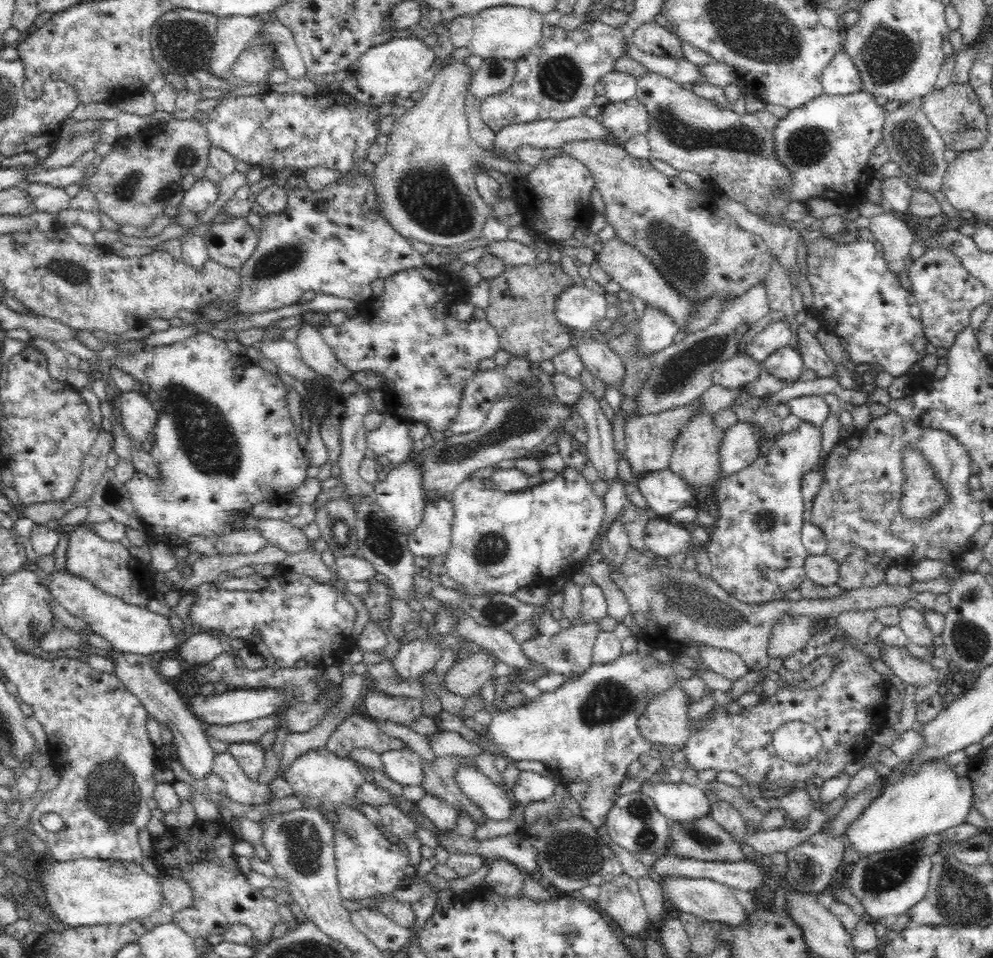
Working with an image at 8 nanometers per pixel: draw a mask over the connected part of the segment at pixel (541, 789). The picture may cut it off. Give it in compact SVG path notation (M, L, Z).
M521 770L511 787L518 805L527 806L535 800L544 800L555 788L556 781L539 773Z

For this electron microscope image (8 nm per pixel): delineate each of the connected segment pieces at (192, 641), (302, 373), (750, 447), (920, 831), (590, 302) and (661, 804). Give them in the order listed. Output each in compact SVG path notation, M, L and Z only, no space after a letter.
M203 630L190 636L174 654L180 657L185 667L194 667L201 662L210 662L219 654L225 653L222 646L222 638L218 631Z
M264 339L258 343L262 358L272 361L279 371L309 384L312 384L312 380L316 380L316 372L304 363L294 342L285 339L272 341Z
M738 422L723 432L719 448L718 477L729 478L732 474L750 466L762 454L759 444L766 436L750 423Z
M931 762L917 774L904 774L898 782L884 787L874 797L862 814L844 830L846 849L858 853L861 858L870 857L944 833L966 823L972 800L973 788L969 778L956 777L950 766Z
M570 285L556 298L555 319L574 332L591 332L606 316L608 304L604 294L586 285Z
M649 778L640 783L639 791L648 796L660 814L670 822L690 822L711 811L700 785L690 785L684 781L654 783Z

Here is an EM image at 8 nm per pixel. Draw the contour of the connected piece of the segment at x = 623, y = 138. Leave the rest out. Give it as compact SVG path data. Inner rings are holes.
M635 96L623 101L608 101L601 106L595 119L608 133L610 140L603 140L606 145L622 147L635 135L647 137L650 131L648 109Z

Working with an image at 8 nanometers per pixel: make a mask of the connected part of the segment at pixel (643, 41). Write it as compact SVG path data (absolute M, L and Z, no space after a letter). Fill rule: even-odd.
M653 20L641 24L634 30L632 40L646 54L684 58L678 37L668 33L664 28L654 23Z

